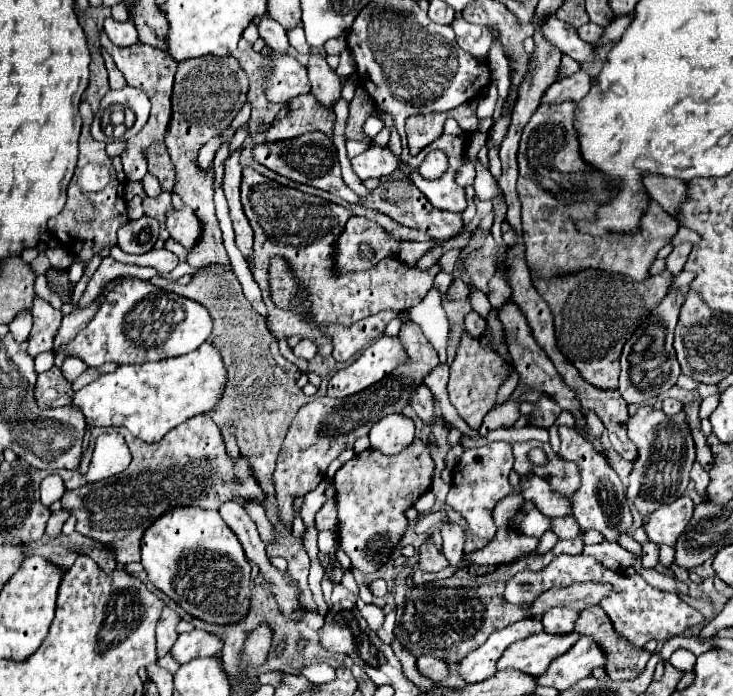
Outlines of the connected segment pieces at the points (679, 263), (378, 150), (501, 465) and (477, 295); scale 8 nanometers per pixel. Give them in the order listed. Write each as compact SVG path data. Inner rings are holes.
M682 243L675 246L673 251L665 259L666 270L673 276L678 275L683 270L692 248L692 243Z
M371 147L365 153L351 159L351 167L357 173L359 179L371 179L371 177L385 177L393 173L397 165L397 157L387 147Z
M491 443L487 447L477 447L477 449L463 447L463 455L453 469L453 481L451 481L451 491L447 493L447 505L463 515L463 519L467 521L467 531L471 535L487 541L493 539L497 527L493 523L491 513L497 501L511 491L507 477L509 471L513 469L513 461L515 459L509 443Z
M469 283L468 286L470 288L470 303L473 310L487 320L487 315L491 309L487 295L477 289L472 283Z

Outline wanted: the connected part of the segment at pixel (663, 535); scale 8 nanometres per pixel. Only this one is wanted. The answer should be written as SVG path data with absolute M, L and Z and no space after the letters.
M679 497L677 501L659 507L653 511L643 523L643 529L653 543L663 545L675 545L679 535L683 533L683 527L687 527L691 515L693 515L693 501L689 497Z

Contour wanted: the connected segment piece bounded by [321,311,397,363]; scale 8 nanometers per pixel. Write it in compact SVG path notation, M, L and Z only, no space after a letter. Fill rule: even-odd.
M381 311L375 317L367 317L367 319L353 323L351 327L329 325L329 327L321 327L321 329L333 339L333 357L343 363L343 361L349 361L351 357L355 357L371 341L381 337L387 323L393 317L397 317L397 313Z

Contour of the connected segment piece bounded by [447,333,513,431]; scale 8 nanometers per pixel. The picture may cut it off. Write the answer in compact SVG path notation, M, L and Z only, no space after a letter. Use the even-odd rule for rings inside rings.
M469 333L463 335L463 339L457 347L455 361L451 365L451 377L449 377L447 391L449 391L449 399L451 399L453 407L457 409L461 419L467 421L467 425L471 429L477 431L481 427L483 415L497 405L499 387L507 381L511 371L513 371L513 365L507 359L503 359L491 345L479 343L479 339Z

